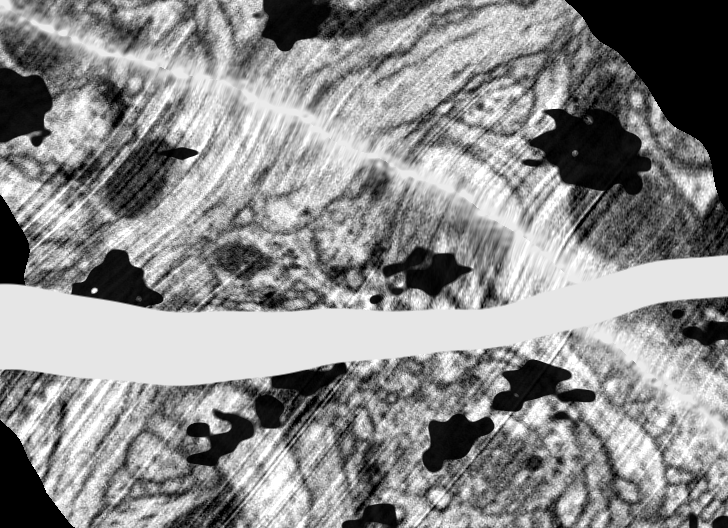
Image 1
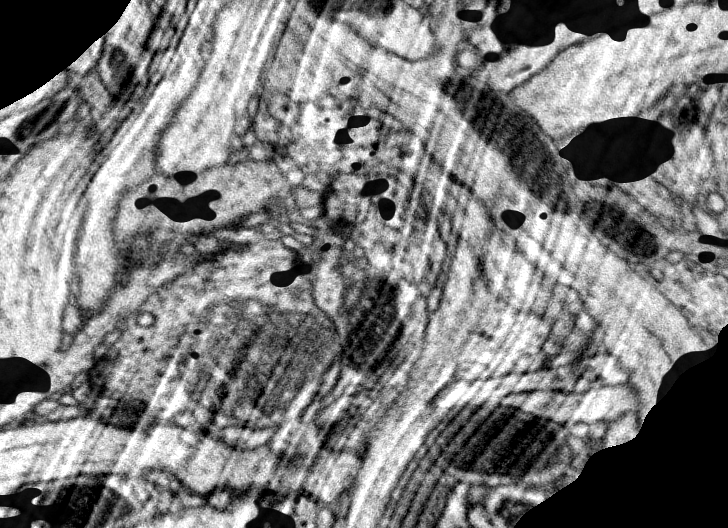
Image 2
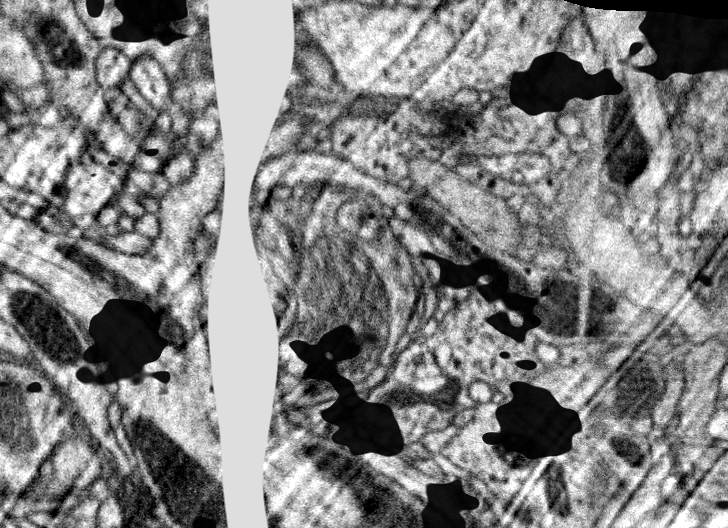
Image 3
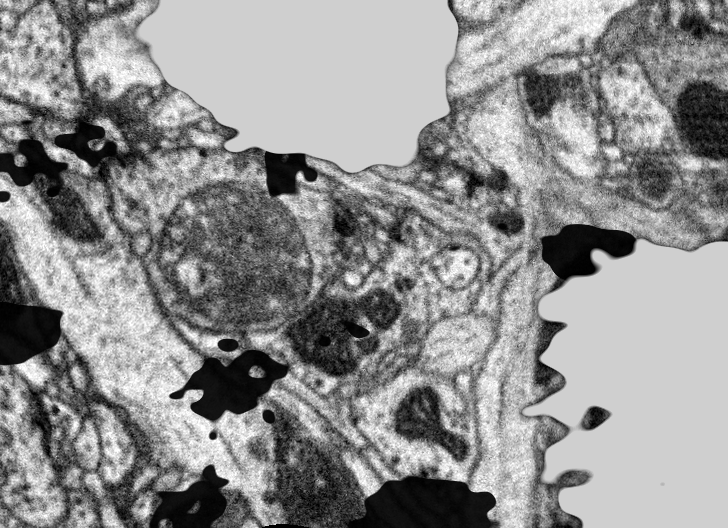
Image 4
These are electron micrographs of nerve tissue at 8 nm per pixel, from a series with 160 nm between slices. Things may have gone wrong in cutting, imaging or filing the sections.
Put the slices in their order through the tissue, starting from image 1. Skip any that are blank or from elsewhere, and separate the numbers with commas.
1, 2, 4, 3

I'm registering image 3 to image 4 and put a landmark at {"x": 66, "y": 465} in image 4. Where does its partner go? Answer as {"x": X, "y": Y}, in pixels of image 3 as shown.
{"x": 97, "y": 514}

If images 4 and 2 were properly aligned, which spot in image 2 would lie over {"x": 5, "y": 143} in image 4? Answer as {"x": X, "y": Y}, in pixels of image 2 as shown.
{"x": 31, "y": 434}

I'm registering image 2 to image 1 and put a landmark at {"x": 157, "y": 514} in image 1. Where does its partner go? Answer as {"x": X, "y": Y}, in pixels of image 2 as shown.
{"x": 141, "y": 40}

